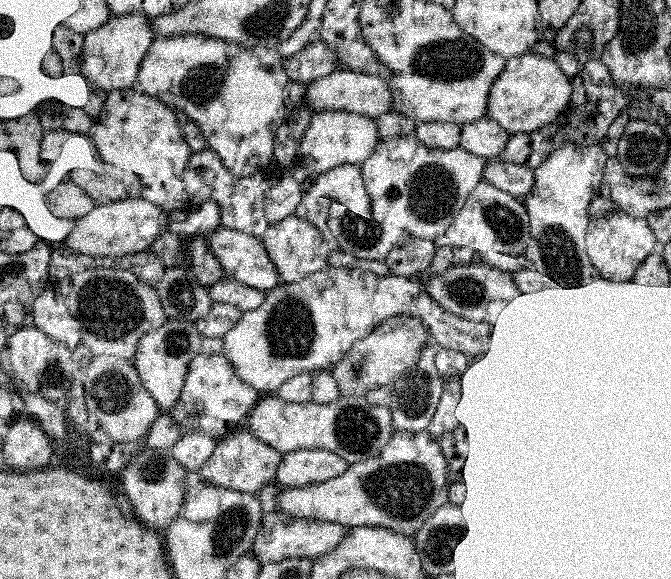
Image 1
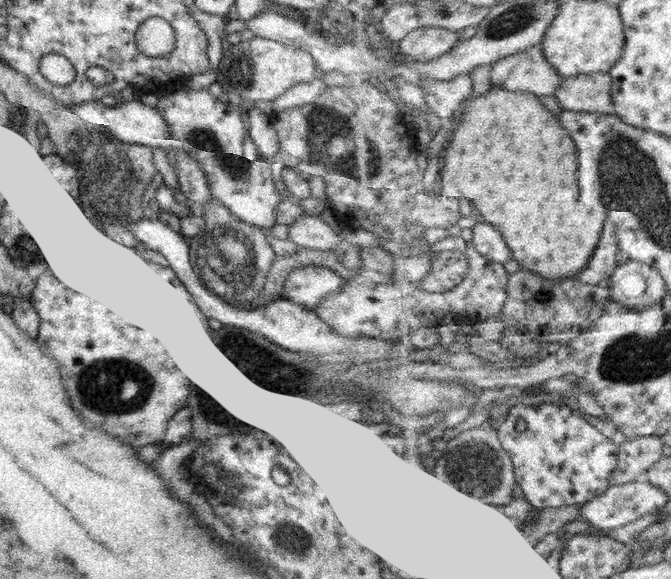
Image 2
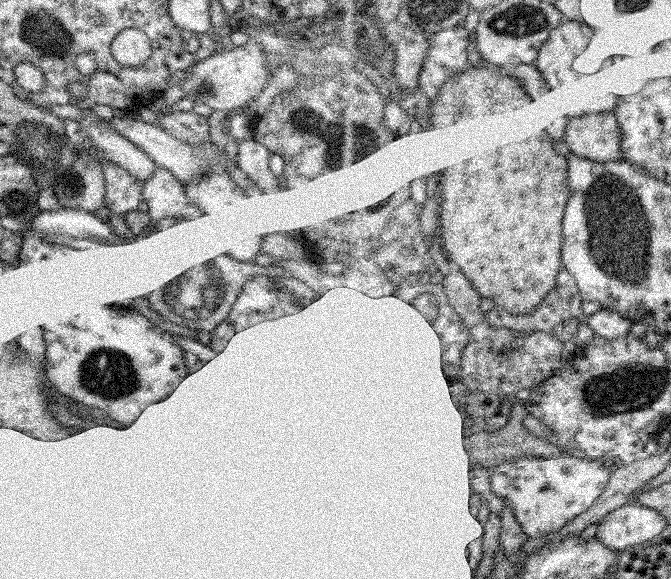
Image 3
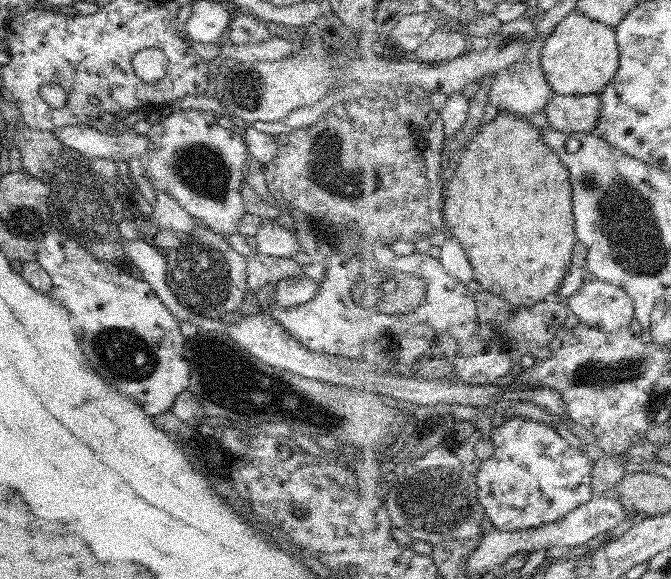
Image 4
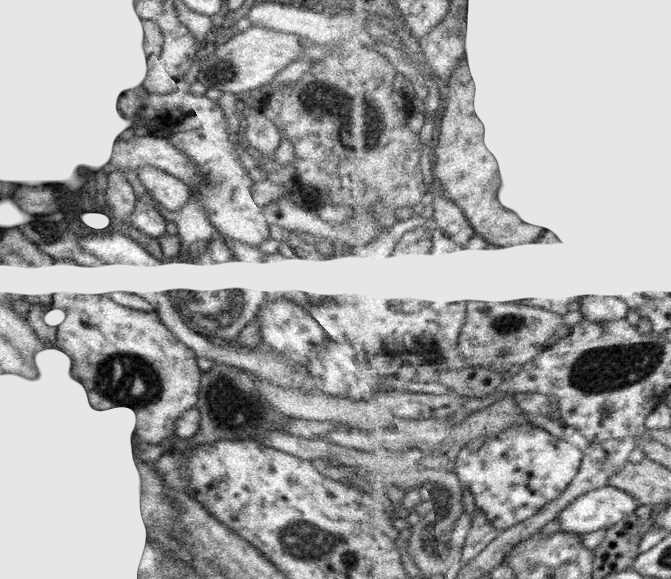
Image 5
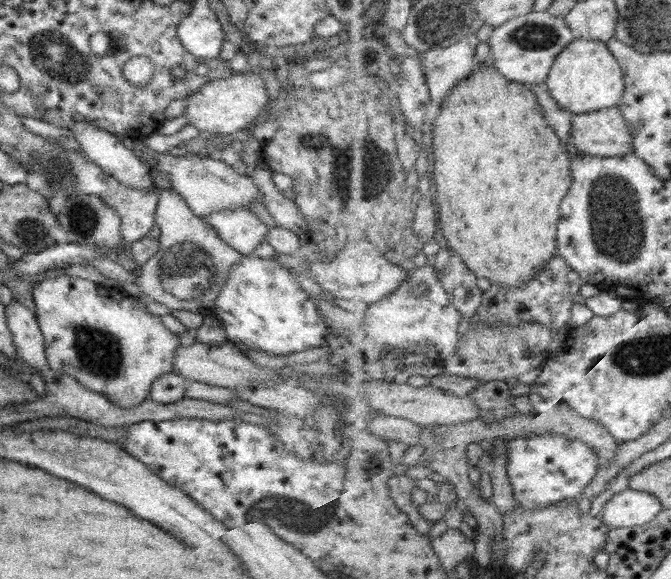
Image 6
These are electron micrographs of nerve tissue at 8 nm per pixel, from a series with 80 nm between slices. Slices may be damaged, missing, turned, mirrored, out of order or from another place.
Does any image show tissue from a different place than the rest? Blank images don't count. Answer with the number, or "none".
1

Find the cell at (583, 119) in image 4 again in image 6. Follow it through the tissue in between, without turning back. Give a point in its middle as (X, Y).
(605, 132)

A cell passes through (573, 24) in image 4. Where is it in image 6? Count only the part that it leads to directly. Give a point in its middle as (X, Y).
(586, 77)

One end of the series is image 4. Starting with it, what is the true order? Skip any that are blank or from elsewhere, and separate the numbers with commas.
4, 2, 5, 3, 6

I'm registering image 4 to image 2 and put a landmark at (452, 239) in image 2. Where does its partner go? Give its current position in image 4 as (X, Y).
(422, 257)

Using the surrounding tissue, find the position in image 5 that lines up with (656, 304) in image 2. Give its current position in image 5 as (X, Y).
(619, 325)

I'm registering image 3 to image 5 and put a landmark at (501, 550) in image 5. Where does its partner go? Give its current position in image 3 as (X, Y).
(529, 564)

